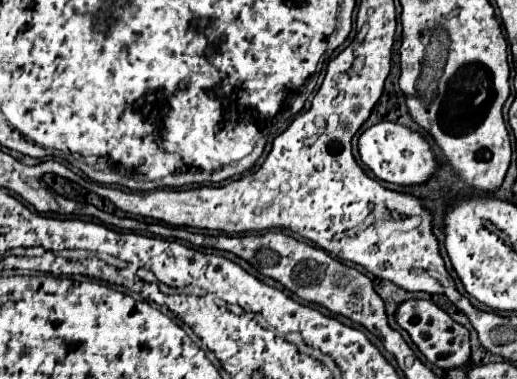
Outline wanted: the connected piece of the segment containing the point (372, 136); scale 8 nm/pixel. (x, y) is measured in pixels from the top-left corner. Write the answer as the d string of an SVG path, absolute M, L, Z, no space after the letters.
M380 122L364 130L358 138L358 152L362 162L384 182L394 182L400 186L412 186L426 182L436 170L436 158L430 150L430 144L406 126L394 122Z

